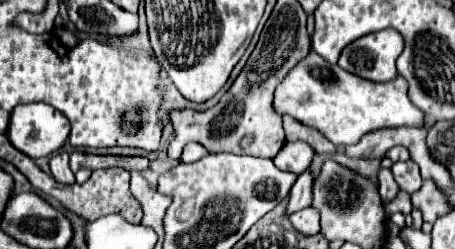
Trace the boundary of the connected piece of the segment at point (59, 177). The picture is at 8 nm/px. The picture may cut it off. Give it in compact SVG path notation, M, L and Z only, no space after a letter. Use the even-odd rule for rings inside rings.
M61 151L61 153L55 153L51 157L51 175L55 177L55 181L59 181L63 185L73 185L75 183L75 175L69 169L69 153Z

